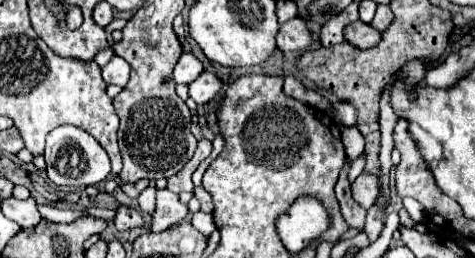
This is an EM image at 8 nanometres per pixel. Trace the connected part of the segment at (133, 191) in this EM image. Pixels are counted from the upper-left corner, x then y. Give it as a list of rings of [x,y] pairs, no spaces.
[[[139,179],[137,183],[121,183],[121,189],[123,189],[125,195],[129,195],[131,199],[135,199],[135,195],[137,195],[141,189],[145,189],[147,185],[149,185],[149,181],[145,181],[145,179],[141,181],[141,179]]]

